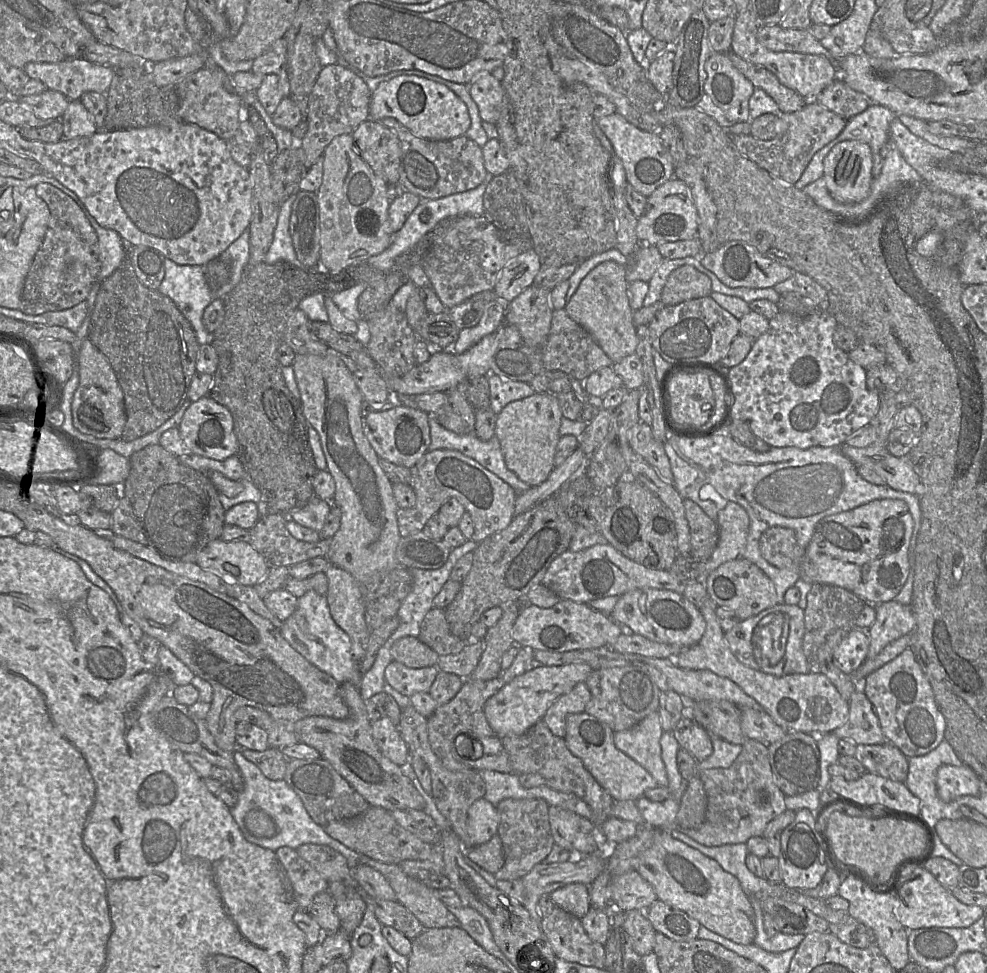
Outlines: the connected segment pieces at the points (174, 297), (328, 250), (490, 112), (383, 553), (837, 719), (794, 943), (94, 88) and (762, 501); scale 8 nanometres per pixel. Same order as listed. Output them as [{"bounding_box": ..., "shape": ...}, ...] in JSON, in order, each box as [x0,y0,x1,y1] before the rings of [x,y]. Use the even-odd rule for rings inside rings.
[{"bounding_box":[158,258,213,344],"shape":[[[165,258],[164,278],[158,291],[169,297],[191,324],[198,344],[211,344],[213,335],[205,329],[202,315],[213,301],[213,290],[206,281],[203,266],[179,265]]]},{"bounding_box":[316,134,406,274],"shape":[[[343,134],[343,135],[340,135],[340,136],[335,137],[329,143],[329,145],[325,148],[322,157],[323,157],[323,177],[322,177],[322,183],[321,183],[319,189],[316,192],[316,196],[317,196],[317,199],[318,199],[318,205],[319,205],[319,218],[320,218],[320,258],[319,258],[319,265],[321,265],[323,267],[323,269],[326,270],[330,274],[338,274],[339,272],[341,272],[346,267],[350,267],[351,265],[356,265],[356,264],[358,264],[360,262],[367,262],[367,260],[370,257],[373,257],[373,256],[376,256],[376,255],[382,253],[384,250],[386,250],[389,247],[389,245],[391,243],[391,240],[392,240],[392,234],[394,234],[393,232],[390,232],[390,224],[389,224],[389,221],[388,221],[389,207],[390,207],[391,201],[398,194],[398,192],[400,192],[400,191],[406,191],[406,190],[402,190],[399,187],[391,187],[391,186],[389,186],[381,177],[377,176],[374,173],[374,171],[361,158],[361,156],[358,153],[356,153],[356,147],[354,145],[354,139],[352,137],[352,134]]]},{"bounding_box":[468,73,503,125],"shape":[[[482,73],[471,81],[468,90],[478,106],[482,120],[495,125],[502,109],[503,89],[501,81],[490,73]]]},{"bounding_box":[292,351,401,592],"shape":[[[332,351],[324,355],[295,354],[292,367],[303,415],[319,435],[327,470],[335,482],[332,505],[341,511],[340,527],[331,538],[326,557],[331,564],[350,573],[364,592],[375,592],[384,575],[399,566],[395,558],[401,539],[396,516],[399,506],[394,498],[393,483],[381,468],[379,457],[363,432],[361,403],[364,398],[354,381],[353,368],[337,352]]]},{"bounding_box":[672,599,849,735],"shape":[[[706,599],[700,605],[706,629],[702,638],[694,645],[684,648],[672,660],[680,668],[690,670],[710,670],[729,678],[742,690],[754,698],[771,718],[784,730],[824,735],[842,726],[849,717],[849,701],[844,699],[833,683],[821,672],[774,676],[744,665],[730,650],[716,615],[717,605]]]},{"bounding_box":[750,895,805,953],"shape":[[[750,895],[750,900],[755,913],[756,936],[753,943],[756,946],[771,953],[780,953],[799,946],[805,935],[777,932],[773,937],[769,937],[764,929],[761,896]]]},{"bounding_box":[23,58,115,101],"shape":[[[83,58],[59,63],[31,62],[23,70],[30,79],[40,80],[47,89],[60,92],[69,101],[78,101],[87,92],[106,93],[115,73],[110,67]]]},{"bounding_box":[663,432,921,605],"shape":[[[724,432],[703,438],[679,437],[669,433],[663,449],[671,465],[672,483],[683,499],[688,498],[697,503],[714,521],[729,501],[738,503],[747,511],[750,527],[741,557],[757,565],[772,580],[778,602],[784,602],[785,592],[795,586],[800,579],[800,571],[775,567],[763,558],[759,540],[768,528],[781,526],[793,529],[798,543],[806,550],[816,525],[823,518],[874,500],[903,500],[912,515],[914,529],[908,548],[908,578],[895,600],[903,605],[911,605],[914,549],[921,525],[918,496],[892,489],[886,484],[875,485],[866,481],[859,475],[857,465],[842,453],[840,447],[771,447],[766,452],[757,452],[741,445]]]}]

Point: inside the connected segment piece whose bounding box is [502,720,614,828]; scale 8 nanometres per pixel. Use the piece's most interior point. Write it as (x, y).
(538, 750)

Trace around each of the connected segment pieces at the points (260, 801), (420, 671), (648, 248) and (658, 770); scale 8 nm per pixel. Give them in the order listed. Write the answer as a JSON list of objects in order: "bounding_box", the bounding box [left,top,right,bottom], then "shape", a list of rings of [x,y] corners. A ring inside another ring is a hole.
[{"bounding_box":[230,748,365,870],"shape":[[[240,748],[235,750],[233,756],[234,756],[235,763],[238,766],[239,771],[240,771],[242,778],[243,778],[243,788],[242,788],[242,790],[240,790],[238,792],[238,801],[234,807],[230,808],[230,812],[231,812],[234,820],[235,820],[235,822],[237,823],[239,829],[241,830],[244,838],[248,842],[259,845],[259,846],[264,847],[266,849],[272,850],[274,852],[282,846],[287,846],[287,847],[293,848],[295,850],[296,848],[300,847],[303,844],[310,844],[311,843],[311,844],[326,845],[326,846],[329,846],[332,849],[336,850],[337,852],[341,853],[346,858],[348,866],[351,870],[355,866],[360,864],[360,856],[365,856],[365,855],[360,854],[360,853],[346,847],[345,845],[343,845],[339,841],[331,838],[324,831],[324,828],[322,826],[318,825],[316,822],[314,822],[311,819],[311,817],[309,816],[308,812],[306,811],[301,799],[293,791],[293,789],[291,789],[288,786],[288,784],[284,781],[284,779],[282,779],[282,780],[270,780],[270,779],[266,778],[263,775],[263,773],[261,772],[261,770],[255,764],[253,764],[252,762],[250,762],[249,760],[247,760],[243,756]],[[253,808],[258,808],[258,809],[263,810],[272,818],[272,820],[274,821],[274,823],[276,825],[276,833],[273,837],[258,838],[258,837],[252,835],[247,830],[247,828],[245,827],[244,818],[245,818],[245,815],[247,814],[247,812]]]},{"bounding_box":[385,660,439,696],"shape":[[[392,660],[385,668],[386,682],[398,692],[411,696],[417,692],[429,692],[439,669],[436,665],[410,668]]]},{"bounding_box":[627,244,664,284],"shape":[[[641,244],[627,266],[627,282],[631,284],[634,281],[641,280],[648,283],[663,259],[664,257],[657,246]]]},{"bounding_box":[613,711,668,788],"shape":[[[654,711],[634,727],[614,732],[613,741],[618,750],[637,762],[654,778],[657,787],[666,788],[668,778],[660,746],[663,732],[659,712]]]}]

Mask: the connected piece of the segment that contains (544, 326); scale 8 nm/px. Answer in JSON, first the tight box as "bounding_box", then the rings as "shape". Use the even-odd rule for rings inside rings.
{"bounding_box":[505,285,551,347],"shape":[[[534,285],[507,304],[505,323],[515,326],[530,347],[542,347],[551,327],[550,291]]]}

